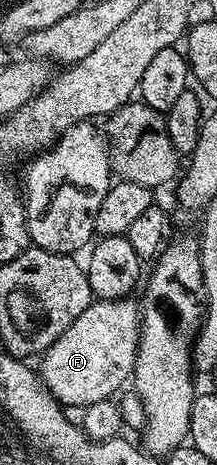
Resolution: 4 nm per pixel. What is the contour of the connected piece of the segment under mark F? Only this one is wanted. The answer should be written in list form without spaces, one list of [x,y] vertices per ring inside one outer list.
[[[95,299],[92,301],[87,307],[87,311],[83,311],[83,315],[79,315],[79,319],[75,319],[75,323],[71,323],[71,327],[67,327],[67,331],[63,331],[63,335],[59,335],[59,339],[55,339],[52,347],[46,349],[43,354],[43,360],[45,360],[43,380],[49,387],[50,395],[65,407],[70,407],[69,405],[84,407],[91,403],[110,400],[114,396],[113,392],[124,381],[128,382],[132,378],[140,334],[141,311],[136,300],[103,301]]]

